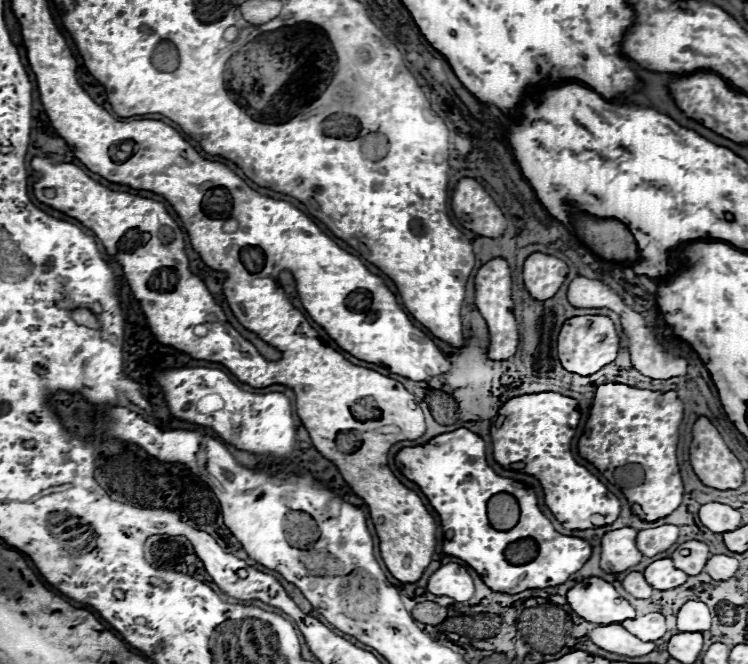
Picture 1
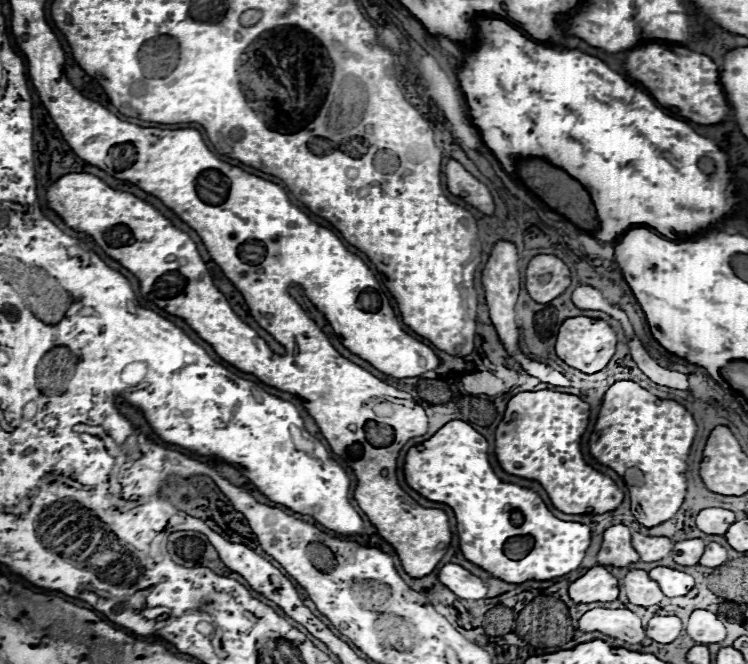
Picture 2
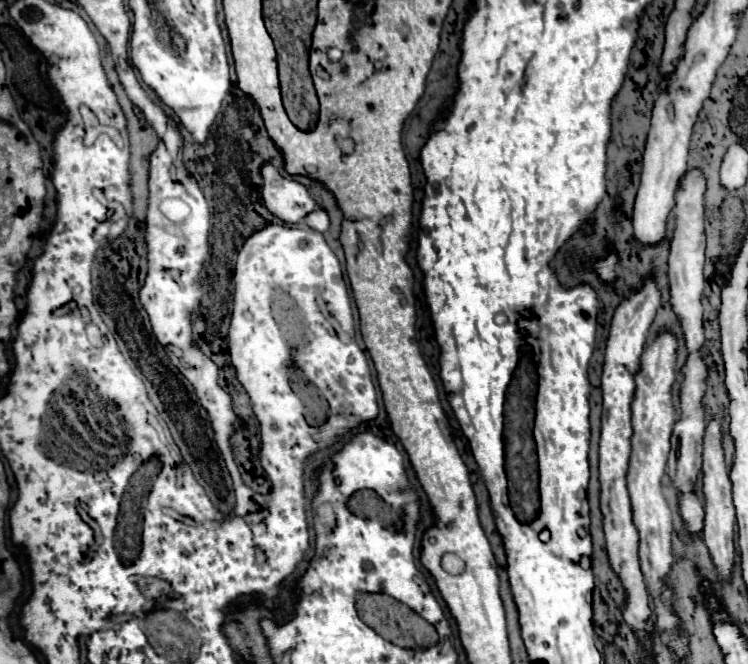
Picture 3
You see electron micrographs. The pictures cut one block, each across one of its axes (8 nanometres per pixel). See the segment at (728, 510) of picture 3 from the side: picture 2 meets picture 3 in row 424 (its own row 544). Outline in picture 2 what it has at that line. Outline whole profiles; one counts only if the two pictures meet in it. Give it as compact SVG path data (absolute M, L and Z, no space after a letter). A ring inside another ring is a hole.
M710 542L700 558L700 564L702 566L708 566L708 568L718 568L722 564L726 564L728 556L726 556L726 550L718 544L718 542Z

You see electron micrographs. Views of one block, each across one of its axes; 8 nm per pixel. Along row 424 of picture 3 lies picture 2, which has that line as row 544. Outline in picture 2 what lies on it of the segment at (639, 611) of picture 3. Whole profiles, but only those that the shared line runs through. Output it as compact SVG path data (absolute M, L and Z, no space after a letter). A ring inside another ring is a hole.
M624 524L610 526L604 532L604 542L596 560L600 566L628 566L638 562L638 552L630 544L630 528Z

